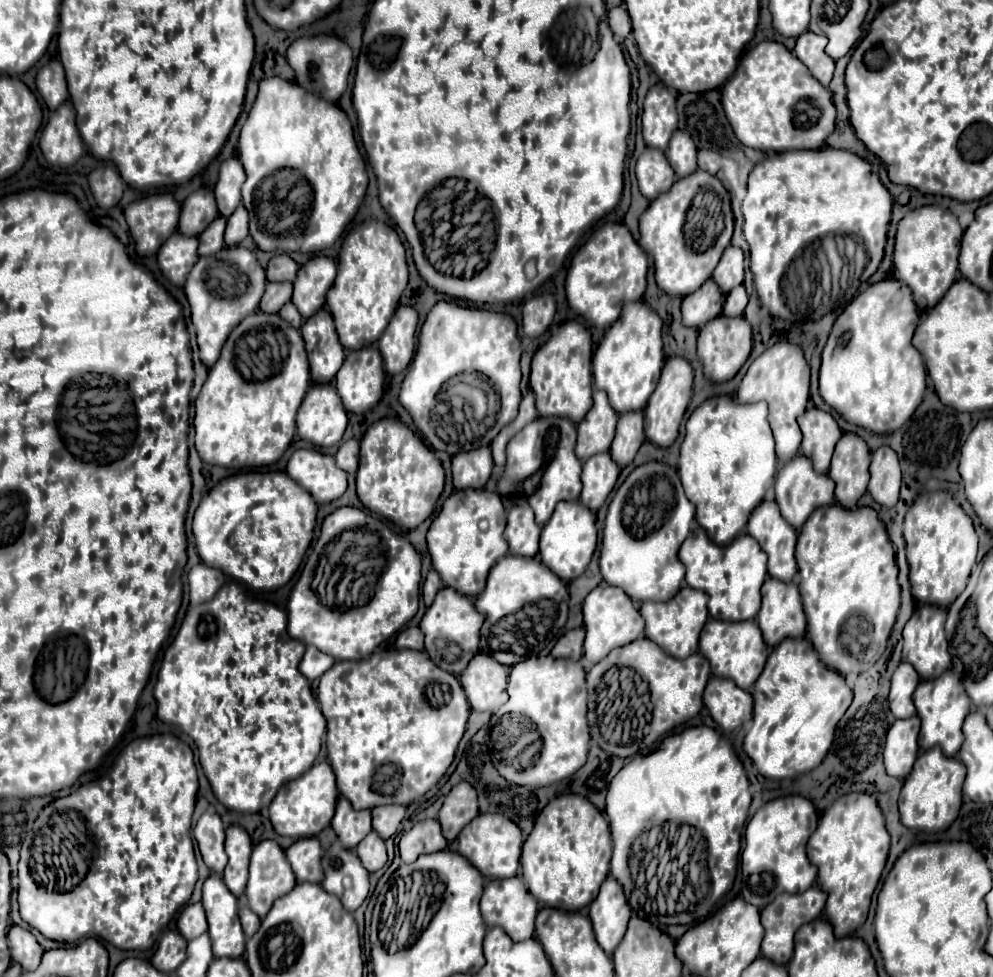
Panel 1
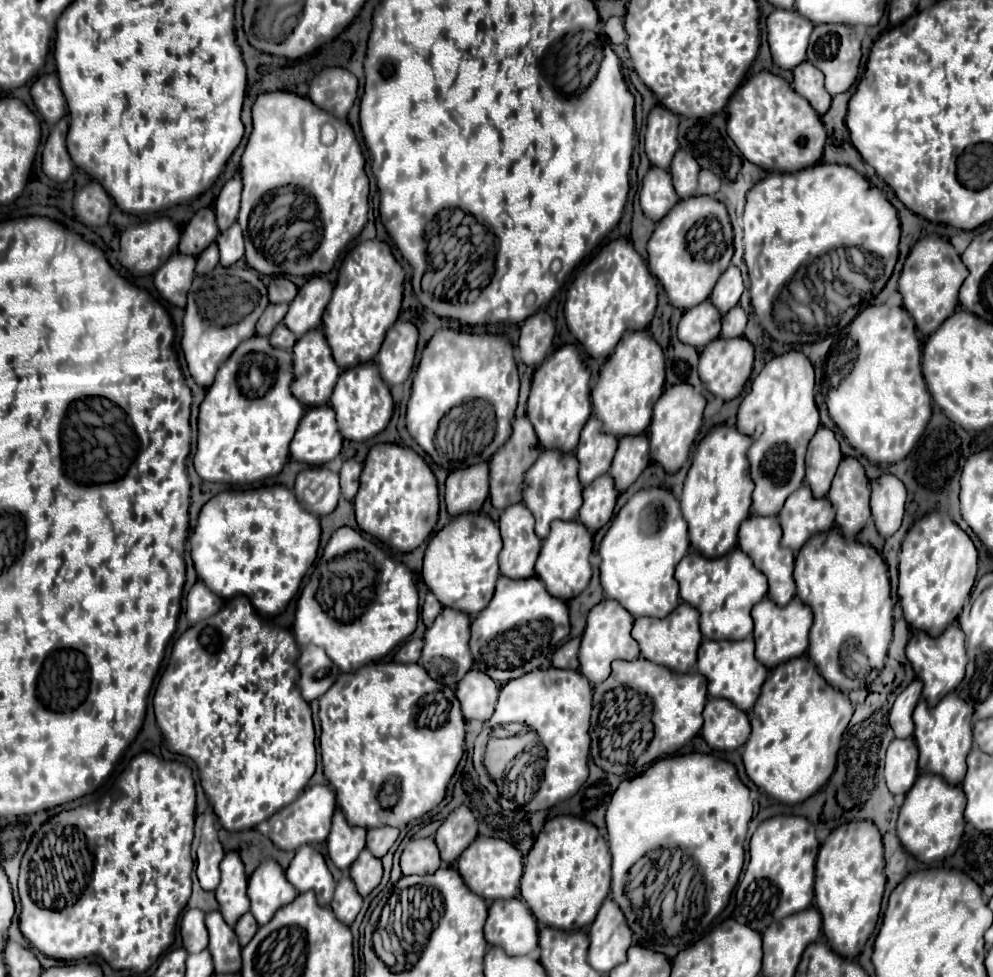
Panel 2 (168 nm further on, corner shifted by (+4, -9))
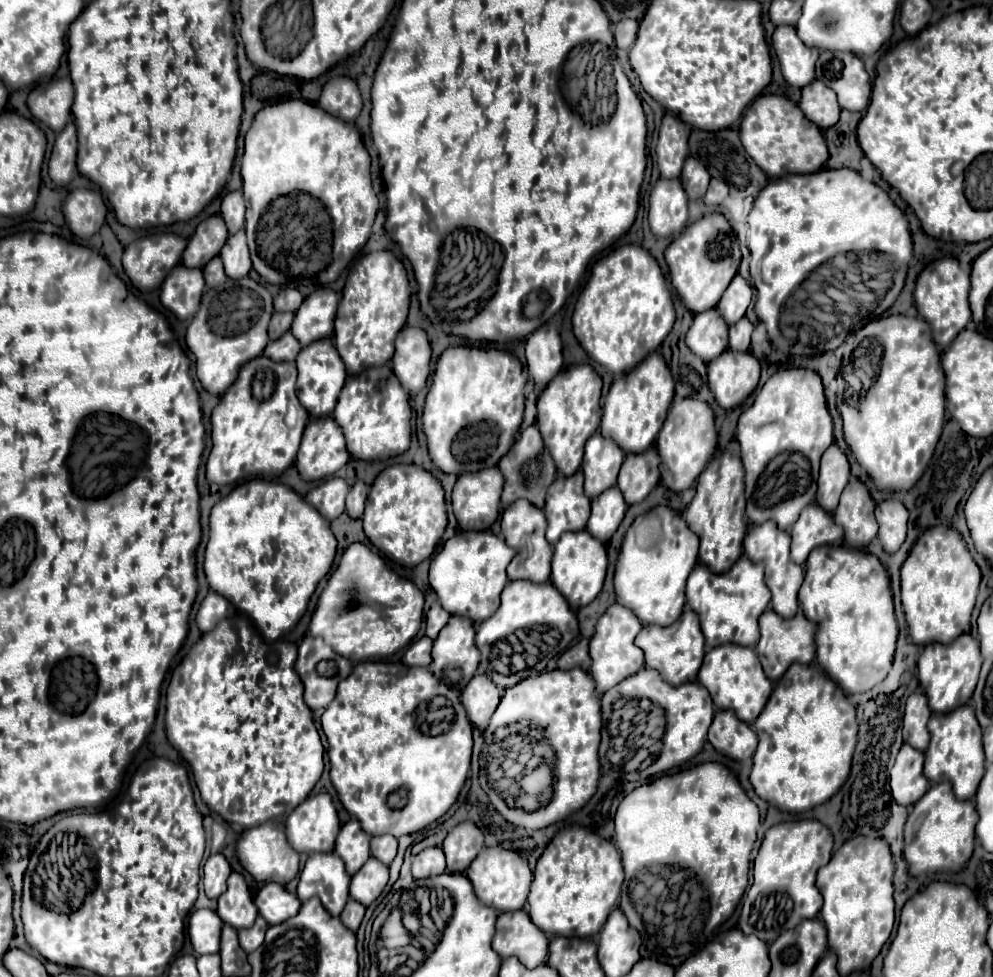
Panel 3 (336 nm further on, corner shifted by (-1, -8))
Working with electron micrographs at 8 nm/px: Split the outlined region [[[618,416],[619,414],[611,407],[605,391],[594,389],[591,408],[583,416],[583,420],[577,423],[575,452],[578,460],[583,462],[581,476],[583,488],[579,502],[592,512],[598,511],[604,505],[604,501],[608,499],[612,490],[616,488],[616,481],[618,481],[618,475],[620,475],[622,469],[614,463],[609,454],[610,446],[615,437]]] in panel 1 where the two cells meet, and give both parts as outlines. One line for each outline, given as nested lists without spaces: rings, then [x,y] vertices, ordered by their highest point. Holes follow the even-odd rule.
[[[593,390],[591,408],[577,423],[575,452],[580,462],[609,452],[619,414],[611,407],[605,391]]]
[[[609,452],[590,456],[590,459],[583,462],[581,476],[583,488],[579,502],[592,512],[598,511],[612,490],[616,488],[616,481],[618,481],[621,469],[614,463]]]

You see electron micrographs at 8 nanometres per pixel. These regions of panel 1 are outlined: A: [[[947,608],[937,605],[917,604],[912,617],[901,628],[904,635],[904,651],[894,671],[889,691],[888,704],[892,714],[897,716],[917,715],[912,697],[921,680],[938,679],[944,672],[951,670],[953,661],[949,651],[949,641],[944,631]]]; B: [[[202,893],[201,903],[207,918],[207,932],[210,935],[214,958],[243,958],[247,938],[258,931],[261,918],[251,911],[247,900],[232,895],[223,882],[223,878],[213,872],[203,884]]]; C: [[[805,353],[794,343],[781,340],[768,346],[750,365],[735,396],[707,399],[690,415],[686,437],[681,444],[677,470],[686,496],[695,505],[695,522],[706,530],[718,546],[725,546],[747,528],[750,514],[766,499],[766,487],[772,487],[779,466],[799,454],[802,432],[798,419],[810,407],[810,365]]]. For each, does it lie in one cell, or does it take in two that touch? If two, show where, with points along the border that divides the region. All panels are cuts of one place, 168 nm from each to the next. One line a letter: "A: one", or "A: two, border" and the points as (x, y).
A: two, border (900, 660), (906, 660), (921, 679)
B: two, border (240, 899), (238, 901), (237, 917), (246, 938)
C: two, border (735, 396), (740, 403), (766, 403), (766, 419), (779, 465)

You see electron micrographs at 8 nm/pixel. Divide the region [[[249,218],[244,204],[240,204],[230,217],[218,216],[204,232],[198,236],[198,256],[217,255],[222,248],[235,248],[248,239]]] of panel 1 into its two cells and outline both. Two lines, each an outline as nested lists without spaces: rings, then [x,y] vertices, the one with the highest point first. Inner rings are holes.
[[[240,204],[230,217],[226,218],[225,228],[225,248],[235,248],[242,245],[242,239],[248,239],[249,218],[244,204]]]
[[[218,216],[204,232],[198,236],[198,256],[206,257],[217,255],[222,248],[225,248],[226,218]]]

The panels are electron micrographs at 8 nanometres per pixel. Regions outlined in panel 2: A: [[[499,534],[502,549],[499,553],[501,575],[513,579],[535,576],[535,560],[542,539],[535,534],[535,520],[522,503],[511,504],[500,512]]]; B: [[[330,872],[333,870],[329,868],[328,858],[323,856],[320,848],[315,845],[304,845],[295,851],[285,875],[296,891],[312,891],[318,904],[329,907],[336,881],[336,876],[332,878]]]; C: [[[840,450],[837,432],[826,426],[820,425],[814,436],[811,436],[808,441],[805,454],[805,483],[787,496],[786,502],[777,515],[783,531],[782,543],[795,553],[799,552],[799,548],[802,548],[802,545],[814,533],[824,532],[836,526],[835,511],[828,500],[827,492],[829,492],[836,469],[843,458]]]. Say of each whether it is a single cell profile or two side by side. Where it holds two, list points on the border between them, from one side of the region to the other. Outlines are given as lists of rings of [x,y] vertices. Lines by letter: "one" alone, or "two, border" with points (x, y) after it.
A: one
B: one
C: two, border (805, 483), (816, 496), (826, 497)

